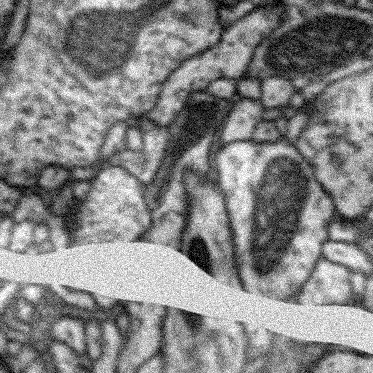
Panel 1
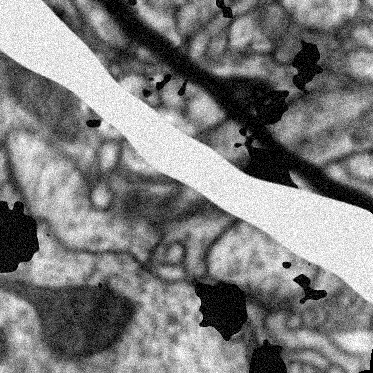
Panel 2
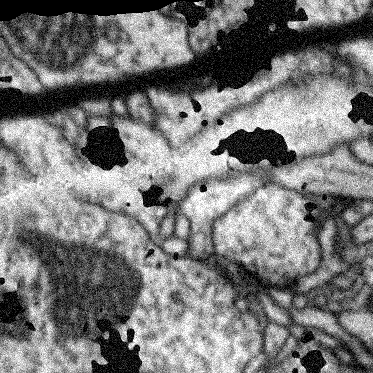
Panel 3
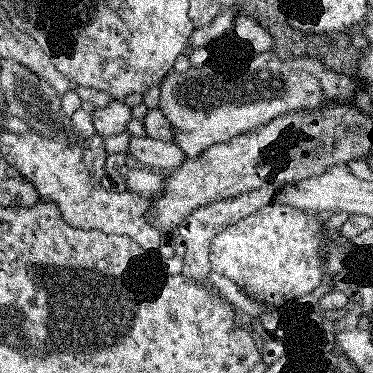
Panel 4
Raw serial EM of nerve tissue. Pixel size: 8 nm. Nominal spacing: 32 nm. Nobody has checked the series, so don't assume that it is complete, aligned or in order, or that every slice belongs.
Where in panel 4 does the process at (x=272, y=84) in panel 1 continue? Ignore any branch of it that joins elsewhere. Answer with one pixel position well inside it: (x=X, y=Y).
(x=113, y=120)

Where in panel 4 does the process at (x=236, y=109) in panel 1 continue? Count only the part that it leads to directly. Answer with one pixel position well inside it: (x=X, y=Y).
(x=152, y=153)

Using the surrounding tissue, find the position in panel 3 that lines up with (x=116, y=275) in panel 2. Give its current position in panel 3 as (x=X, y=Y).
(x=124, y=241)

